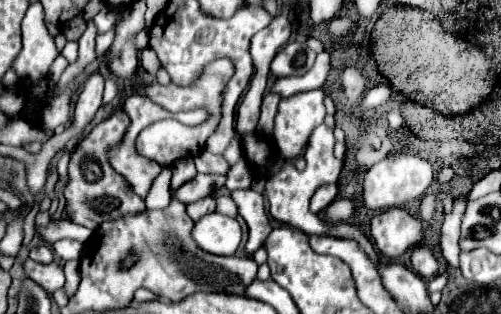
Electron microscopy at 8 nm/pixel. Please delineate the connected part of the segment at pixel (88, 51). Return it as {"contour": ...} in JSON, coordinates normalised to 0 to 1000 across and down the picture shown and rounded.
{"contour":[[[176,64],[176,89],[168,96],[164,121],[156,127],[156,140],[160,140],[156,191],[152,191],[148,204],[140,204],[140,210],[124,229],[120,261],[116,261],[116,280],[132,274],[132,268],[136,268],[148,242],[156,242],[184,191],[192,191],[192,178],[188,178],[188,121],[192,121],[192,83],[188,83],[184,64]]]}

